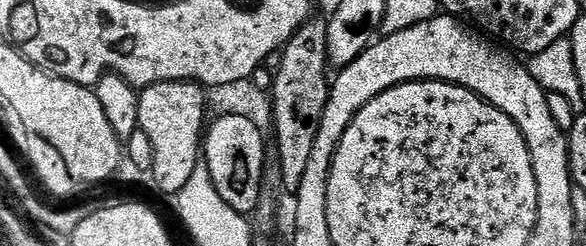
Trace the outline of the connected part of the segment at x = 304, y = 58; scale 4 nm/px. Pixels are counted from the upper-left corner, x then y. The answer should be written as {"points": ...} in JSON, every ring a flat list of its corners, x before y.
{"points":[[313,16,288,40,283,48,281,69,274,74,270,96,274,118,274,148,280,156,284,193,295,195,300,190,302,175,314,151,314,138,318,135,318,123,322,123,322,111,328,102,330,66,326,55,326,31,328,22,322,16]]}

